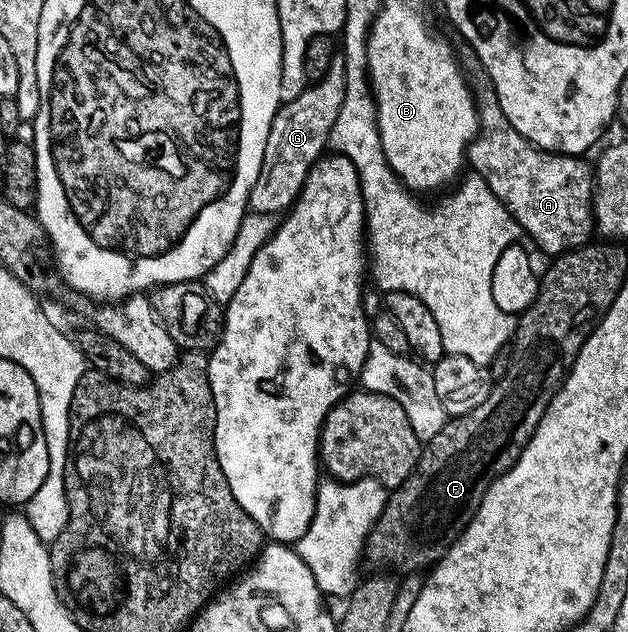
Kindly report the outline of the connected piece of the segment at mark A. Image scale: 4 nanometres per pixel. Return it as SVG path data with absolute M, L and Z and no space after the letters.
M491 85L476 86L476 111L480 114L480 132L468 146L466 162L490 184L494 196L516 217L521 231L529 234L546 253L559 256L577 249L593 237L592 191L594 170L580 156L553 154L522 137L506 120Z

